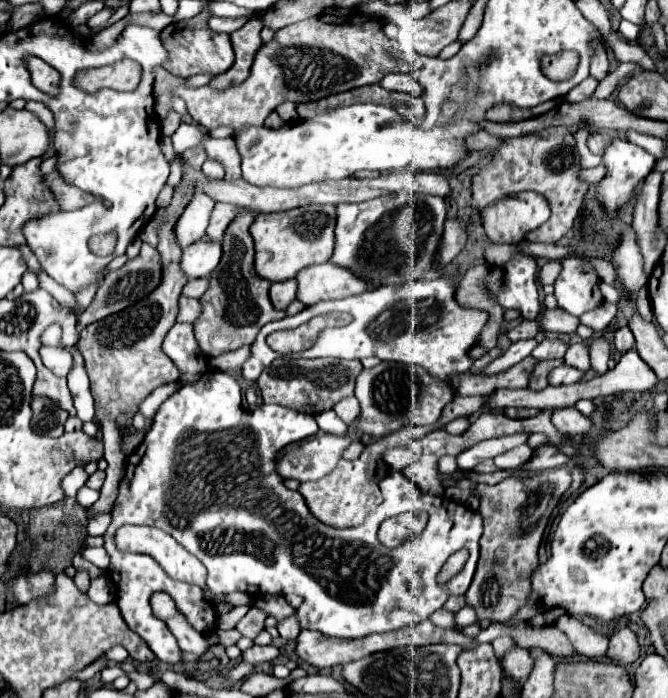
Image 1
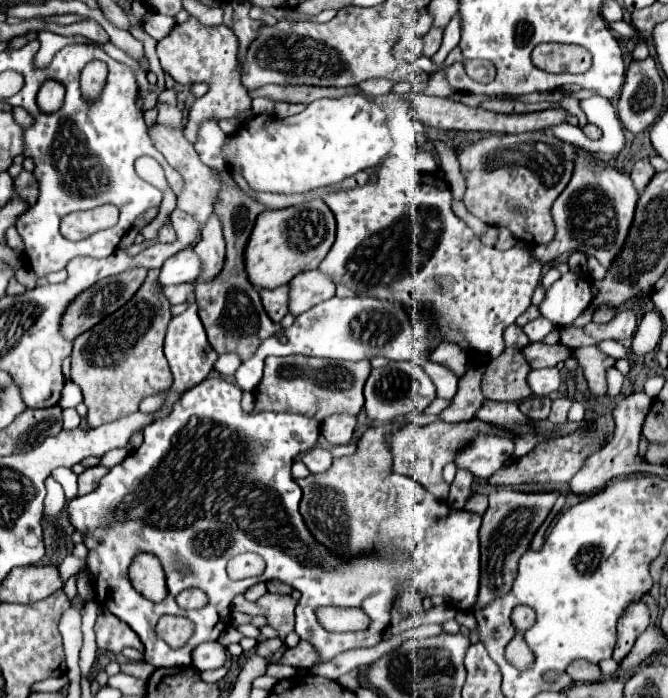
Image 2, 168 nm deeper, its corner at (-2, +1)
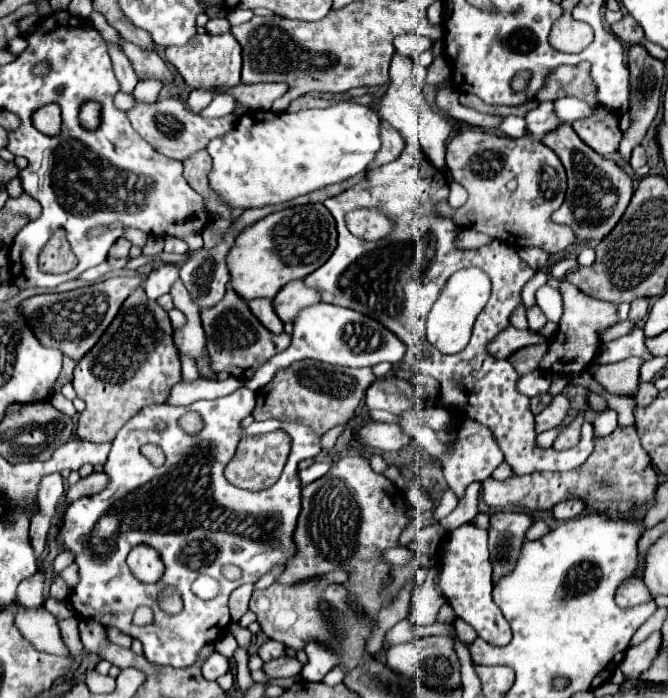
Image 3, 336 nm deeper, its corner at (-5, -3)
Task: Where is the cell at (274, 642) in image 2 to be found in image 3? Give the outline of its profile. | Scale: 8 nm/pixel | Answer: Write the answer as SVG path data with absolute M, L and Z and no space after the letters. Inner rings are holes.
M267 640L267 642L259 648L259 656L261 656L263 662L269 662L269 660L273 660L273 658L283 656L283 652L285 652L285 646L283 646L281 642L275 642L275 640Z

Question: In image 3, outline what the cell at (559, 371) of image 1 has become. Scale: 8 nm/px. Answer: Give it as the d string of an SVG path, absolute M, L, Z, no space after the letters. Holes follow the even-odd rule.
M535 370L529 376L521 376L517 382L517 390L521 390L521 394L529 398L545 394L549 386L551 386L551 374L545 370Z

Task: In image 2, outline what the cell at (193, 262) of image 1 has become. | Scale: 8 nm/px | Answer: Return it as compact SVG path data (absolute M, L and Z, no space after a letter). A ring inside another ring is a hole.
M184 248L178 254L170 256L158 274L158 284L160 286L172 286L172 284L182 284L182 282L192 282L200 274L200 260L194 254L192 248Z

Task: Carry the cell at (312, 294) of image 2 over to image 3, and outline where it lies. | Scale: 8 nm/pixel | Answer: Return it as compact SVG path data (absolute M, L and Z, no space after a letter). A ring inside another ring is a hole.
M303 280L289 282L287 286L283 286L283 290L279 290L277 298L273 298L275 312L283 322L293 322L303 308L319 302L321 302L321 294L315 288L305 286Z

